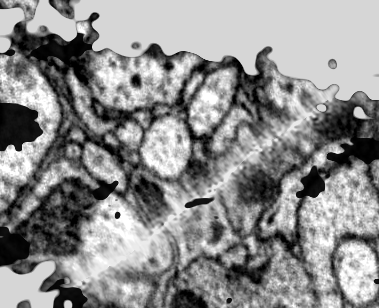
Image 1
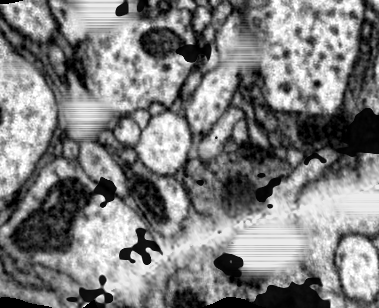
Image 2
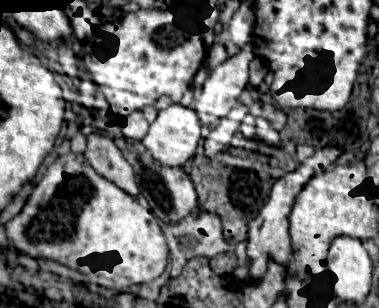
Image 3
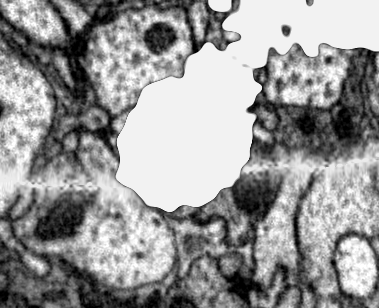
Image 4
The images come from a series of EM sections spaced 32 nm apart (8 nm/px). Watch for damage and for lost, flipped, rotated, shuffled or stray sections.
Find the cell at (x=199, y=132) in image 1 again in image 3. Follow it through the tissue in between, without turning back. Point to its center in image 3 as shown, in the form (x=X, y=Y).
(x=221, y=93)

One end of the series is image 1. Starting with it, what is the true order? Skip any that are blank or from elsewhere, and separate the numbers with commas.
1, 2, 3, 4

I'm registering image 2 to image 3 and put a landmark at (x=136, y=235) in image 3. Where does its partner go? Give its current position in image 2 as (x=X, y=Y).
(x=128, y=241)

